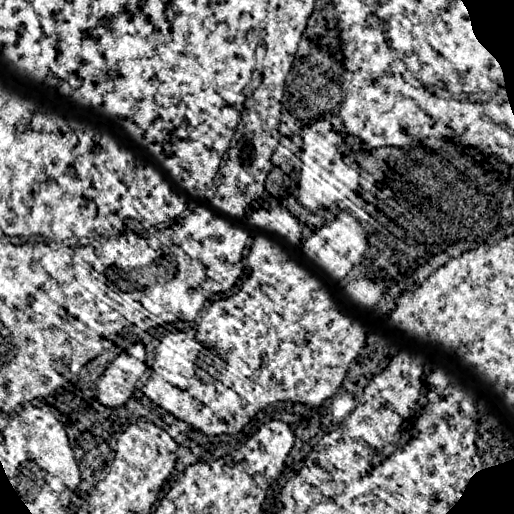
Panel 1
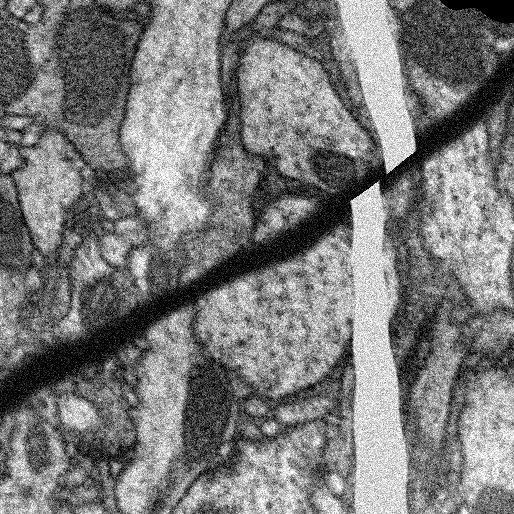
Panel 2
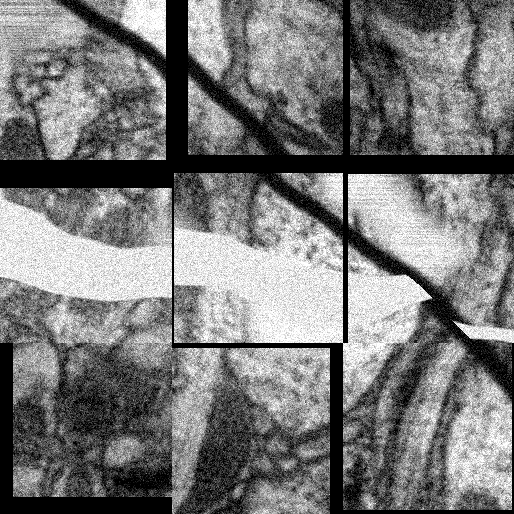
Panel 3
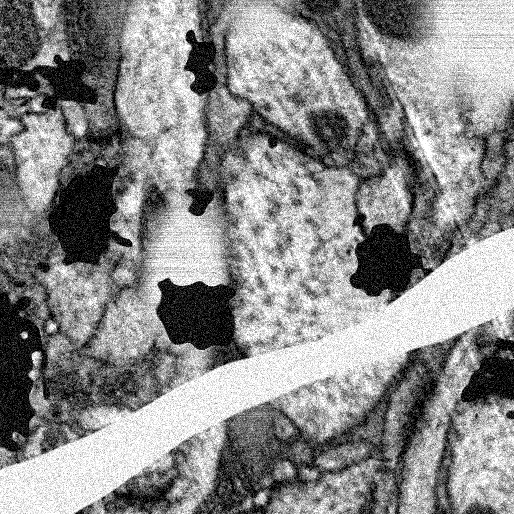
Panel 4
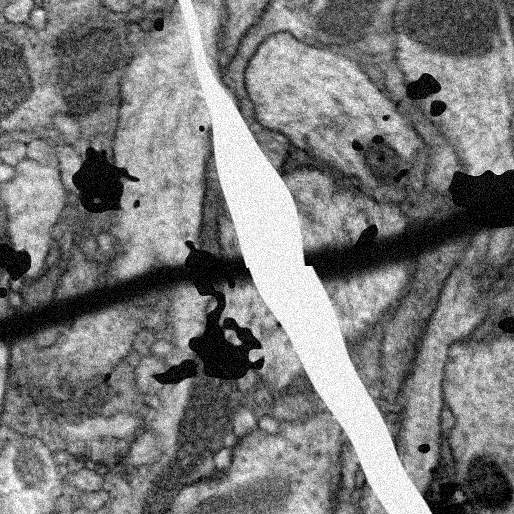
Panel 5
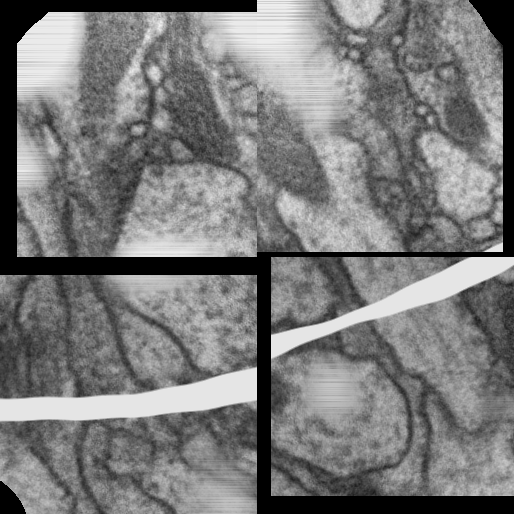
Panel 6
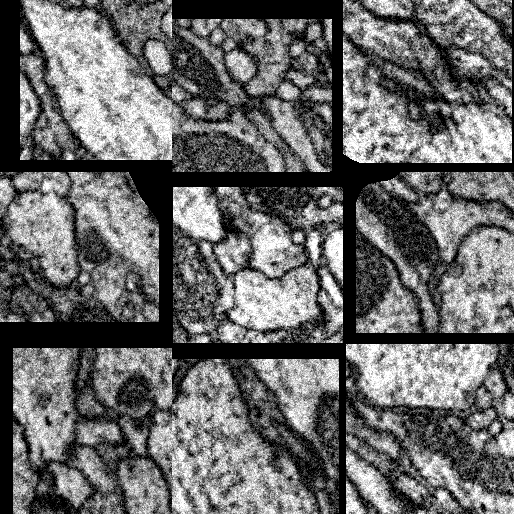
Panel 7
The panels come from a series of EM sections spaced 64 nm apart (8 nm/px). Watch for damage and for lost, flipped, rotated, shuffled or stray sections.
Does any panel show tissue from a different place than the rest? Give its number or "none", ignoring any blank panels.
1

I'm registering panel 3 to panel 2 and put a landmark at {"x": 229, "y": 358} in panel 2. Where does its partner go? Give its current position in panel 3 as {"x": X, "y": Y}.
{"x": 254, "y": 394}

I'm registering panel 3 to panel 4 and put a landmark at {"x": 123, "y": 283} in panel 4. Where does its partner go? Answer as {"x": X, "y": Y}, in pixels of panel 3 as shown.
{"x": 136, "y": 327}

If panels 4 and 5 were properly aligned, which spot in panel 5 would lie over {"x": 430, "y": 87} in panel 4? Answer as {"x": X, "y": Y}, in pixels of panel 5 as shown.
{"x": 486, "y": 116}

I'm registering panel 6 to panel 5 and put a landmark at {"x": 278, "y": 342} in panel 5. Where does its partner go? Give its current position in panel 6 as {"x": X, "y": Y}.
{"x": 162, "y": 196}

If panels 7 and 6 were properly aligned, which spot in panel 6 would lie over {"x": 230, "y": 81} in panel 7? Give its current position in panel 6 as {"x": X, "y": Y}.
{"x": 192, "y": 51}

